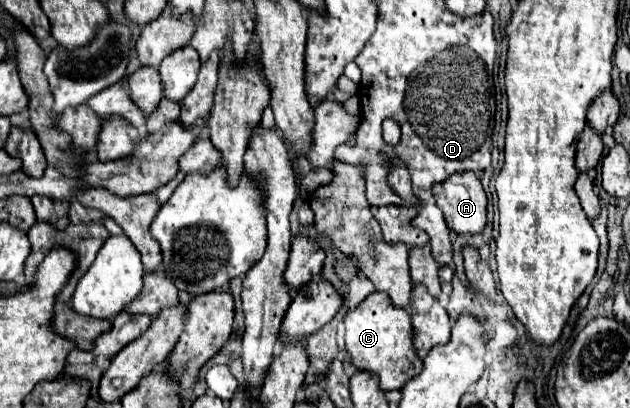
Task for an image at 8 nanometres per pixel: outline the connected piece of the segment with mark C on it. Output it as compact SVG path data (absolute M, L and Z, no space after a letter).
M373 292L357 304L353 312L345 316L345 350L355 370L365 370L379 376L379 388L383 392L401 390L403 384L423 370L423 361L411 342L413 328L407 310L399 310L391 304L385 292Z

